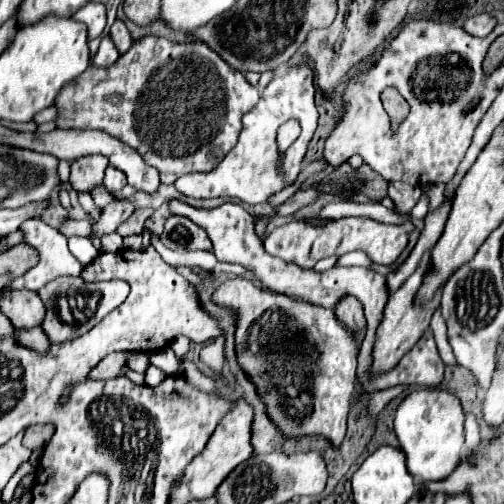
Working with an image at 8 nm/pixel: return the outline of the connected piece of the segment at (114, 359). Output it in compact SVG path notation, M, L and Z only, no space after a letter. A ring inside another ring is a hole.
M124 352L108 354L108 356L90 372L90 378L92 378L92 380L116 378L116 376L122 372L124 366L126 366L126 354L124 354Z

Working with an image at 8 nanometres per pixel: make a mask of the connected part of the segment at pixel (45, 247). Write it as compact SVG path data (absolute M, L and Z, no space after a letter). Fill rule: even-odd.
M30 218L22 226L24 230L24 242L34 246L40 252L40 262L28 270L24 276L12 280L12 286L20 288L42 288L52 278L58 276L78 276L82 264L76 260L76 256L68 250L66 236L60 234L56 228L48 226L40 218Z

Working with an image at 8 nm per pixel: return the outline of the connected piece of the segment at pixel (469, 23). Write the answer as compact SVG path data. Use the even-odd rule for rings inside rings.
M488 12L478 14L478 16L472 16L472 18L468 18L468 20L464 22L464 30L466 30L468 34L480 36L480 38L488 36L488 34L494 30L494 26L496 26L496 18L494 18L492 14L488 14Z

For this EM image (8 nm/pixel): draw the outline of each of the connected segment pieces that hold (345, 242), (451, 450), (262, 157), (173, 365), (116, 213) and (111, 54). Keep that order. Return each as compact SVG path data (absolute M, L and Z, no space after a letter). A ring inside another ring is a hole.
M340 218L320 228L300 220L292 220L270 232L263 244L268 254L276 258L284 258L286 262L296 262L302 268L312 268L320 258L340 256L350 250L362 250L368 254L370 260L378 264L392 264L406 248L410 232L412 232L410 222L382 224L372 218Z
M416 388L396 408L394 432L406 454L408 472L418 482L442 480L464 456L464 412L460 400L446 388Z
M308 66L290 68L282 76L274 76L274 80L262 90L258 104L244 116L242 132L238 144L224 156L224 160L210 172L190 172L180 176L174 186L184 196L194 198L214 198L214 196L232 196L248 204L266 202L270 196L280 192L282 188L290 186L298 174L300 164L306 154L306 146L316 130L318 122L318 110L314 106L314 72ZM290 118L296 118L302 126L302 132L298 140L284 152L278 152L276 132L278 128L288 122Z
M170 346L150 353L150 363L160 368L166 375L176 374L182 361L179 361Z
M118 200L118 202L108 204L106 208L102 208L100 216L90 224L92 236L102 238L106 234L112 234L132 212L134 212L134 206L126 200Z
M108 34L100 42L100 50L94 56L94 66L110 66L118 56L120 56L118 54L118 48L116 48L116 44L112 42L112 38Z

